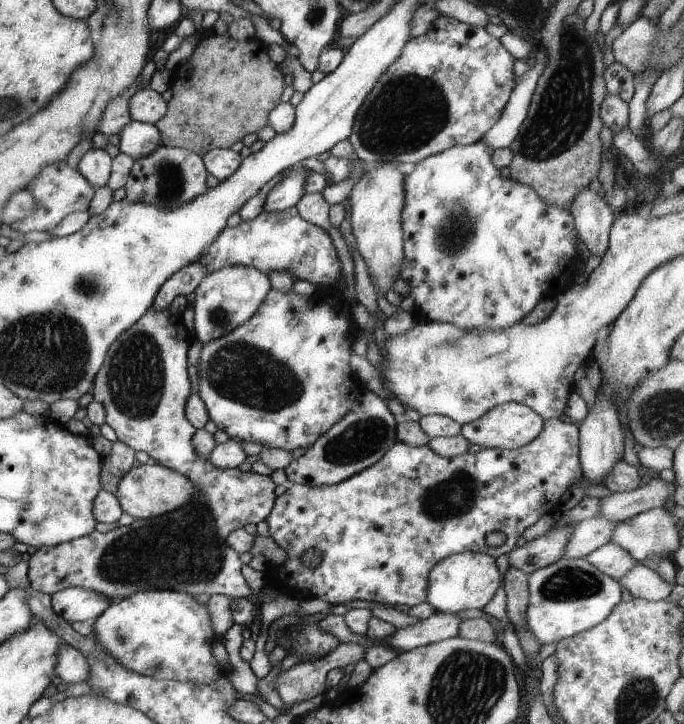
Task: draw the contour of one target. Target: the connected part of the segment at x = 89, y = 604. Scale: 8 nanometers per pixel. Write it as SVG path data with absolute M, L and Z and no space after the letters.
M67 587L50 596L52 611L68 623L76 620L91 622L111 603L105 595L81 587Z

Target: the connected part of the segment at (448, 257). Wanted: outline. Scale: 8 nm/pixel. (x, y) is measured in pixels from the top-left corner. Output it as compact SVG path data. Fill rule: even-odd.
M479 139L468 145L453 145L440 153L429 155L416 162L413 171L404 176L400 227L406 242L406 252L402 256L400 278L407 284L408 295L413 298L415 314L418 318L449 323L463 330L476 329L480 326L486 326L487 329L509 328L514 322L519 322L528 312L531 312L540 298L558 295L574 284L574 278L579 273L581 244L570 211L563 207L548 205L536 194L533 187L514 181L511 177L501 177L499 169L493 166L491 161L492 148Z

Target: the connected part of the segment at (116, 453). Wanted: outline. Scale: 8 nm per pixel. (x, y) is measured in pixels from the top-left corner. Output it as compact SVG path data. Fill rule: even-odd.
M117 440L107 455L101 456L100 488L114 494L121 477L133 466L134 450Z

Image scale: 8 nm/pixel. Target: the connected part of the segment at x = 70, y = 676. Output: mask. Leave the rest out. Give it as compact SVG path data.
M63 642L58 649L57 662L54 672L61 678L62 682L73 684L75 682L86 682L90 677L90 666L86 658L71 645Z

